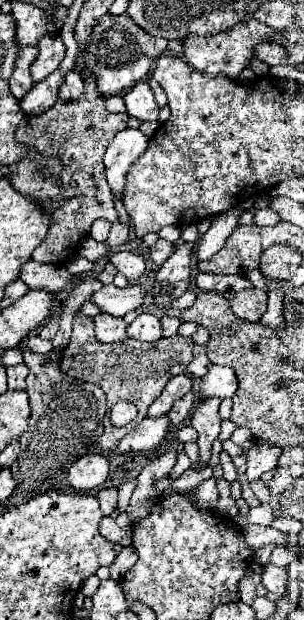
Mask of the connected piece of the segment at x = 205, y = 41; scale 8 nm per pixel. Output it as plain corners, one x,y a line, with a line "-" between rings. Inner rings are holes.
248,19
242,21
238,25
234,25
230,31
222,31
216,35
186,35
182,39
184,45
184,55
186,55
186,63
192,65
196,71
200,73
208,73
208,75
226,75
230,79
236,79
240,75
242,69
246,69
250,65
250,61
256,57
254,49
258,43
262,41
270,41
276,35
276,31
264,23
258,23
256,19

